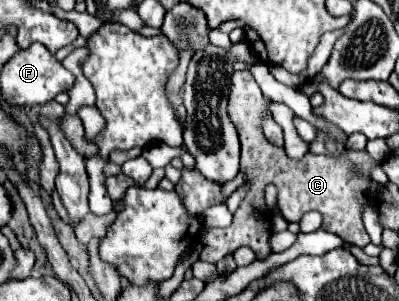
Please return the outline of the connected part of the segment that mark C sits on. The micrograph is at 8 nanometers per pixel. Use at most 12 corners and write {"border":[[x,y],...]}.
{"border":[[232,74],[228,114],[250,188],[278,186],[288,222],[308,210],[364,248],[368,152],[290,160],[262,132],[268,98]]}

